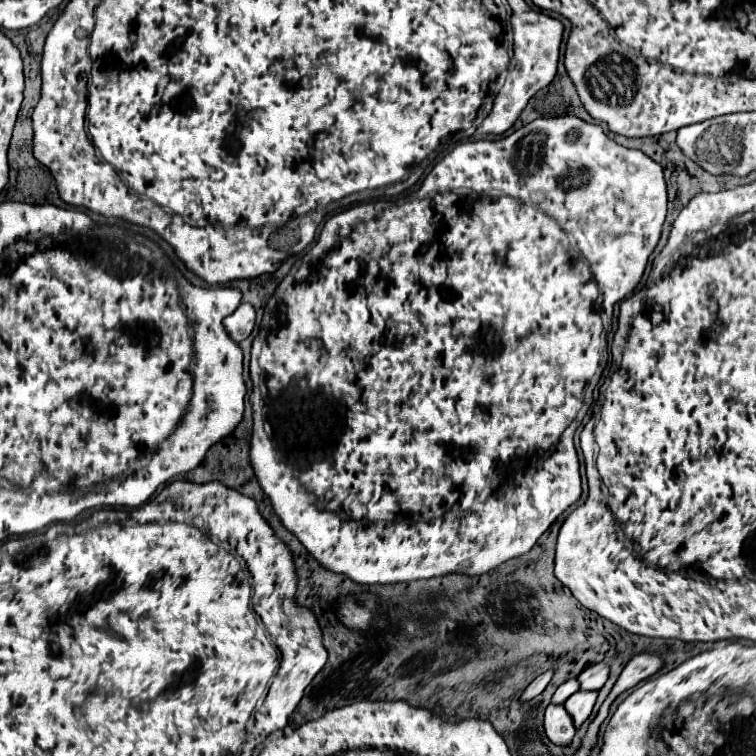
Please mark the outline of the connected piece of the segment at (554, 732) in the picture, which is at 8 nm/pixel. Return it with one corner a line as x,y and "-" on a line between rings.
548,705
544,715
544,733
554,745
566,747
572,743
576,729
572,725
572,717
568,717
562,705

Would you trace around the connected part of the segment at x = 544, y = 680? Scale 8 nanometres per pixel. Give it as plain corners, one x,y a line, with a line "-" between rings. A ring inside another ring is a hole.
546,671
546,673
542,673
542,675
538,675
526,689
524,689
524,693
522,693
522,703
526,703
526,701
530,701
530,699
534,699
536,695
540,695
544,689
546,689
546,685
550,683
550,679
552,679
552,671

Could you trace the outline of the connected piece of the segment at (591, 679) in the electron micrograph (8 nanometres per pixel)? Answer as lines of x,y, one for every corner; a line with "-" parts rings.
596,663
596,665
590,665
588,669
582,671
582,675
578,677
580,681
580,689
582,691
600,691
608,679
610,671
608,671
608,665
604,663

